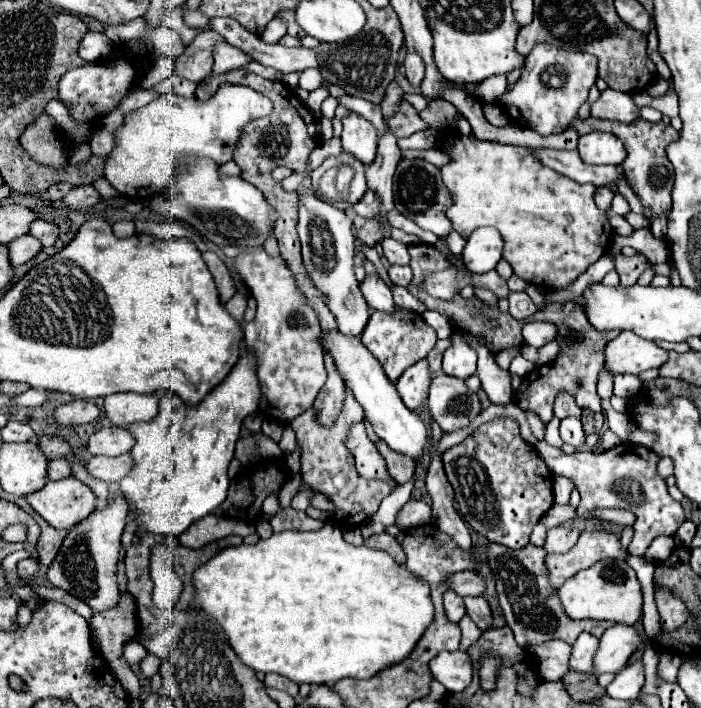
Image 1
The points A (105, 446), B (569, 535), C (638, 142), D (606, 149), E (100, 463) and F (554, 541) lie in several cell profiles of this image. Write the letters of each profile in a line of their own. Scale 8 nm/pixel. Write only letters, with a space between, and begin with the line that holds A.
A
B F
C
D
E

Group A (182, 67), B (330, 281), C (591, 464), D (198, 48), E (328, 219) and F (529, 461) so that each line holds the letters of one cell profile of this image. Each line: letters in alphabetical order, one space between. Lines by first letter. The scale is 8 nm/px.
A D
B E
C
F

